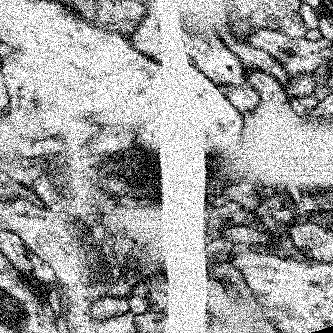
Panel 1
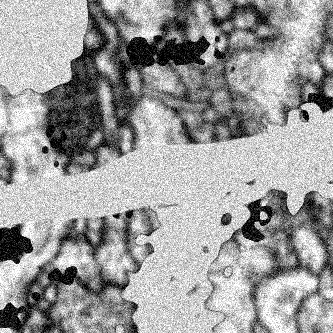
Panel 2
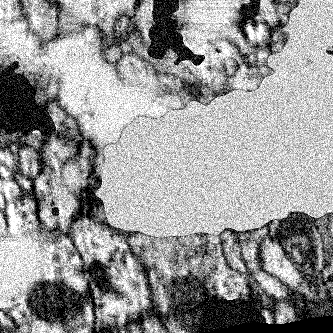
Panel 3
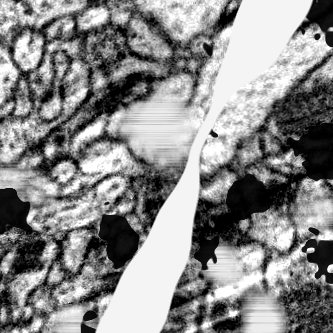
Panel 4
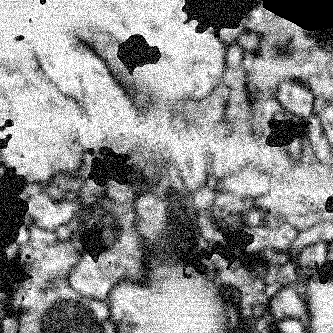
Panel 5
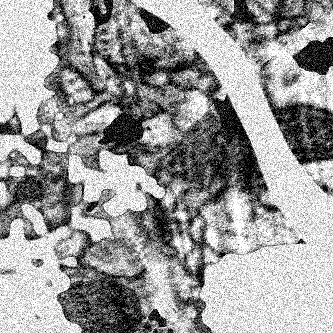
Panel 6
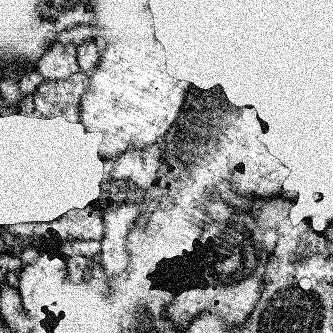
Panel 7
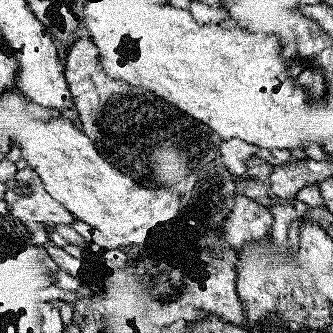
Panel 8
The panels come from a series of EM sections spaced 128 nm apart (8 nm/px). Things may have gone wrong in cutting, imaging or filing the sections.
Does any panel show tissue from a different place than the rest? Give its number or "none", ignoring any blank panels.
none

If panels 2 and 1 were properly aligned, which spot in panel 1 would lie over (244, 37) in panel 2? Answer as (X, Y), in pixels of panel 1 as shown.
(103, 285)

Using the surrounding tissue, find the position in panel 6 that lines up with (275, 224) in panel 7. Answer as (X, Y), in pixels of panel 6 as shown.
(160, 242)

